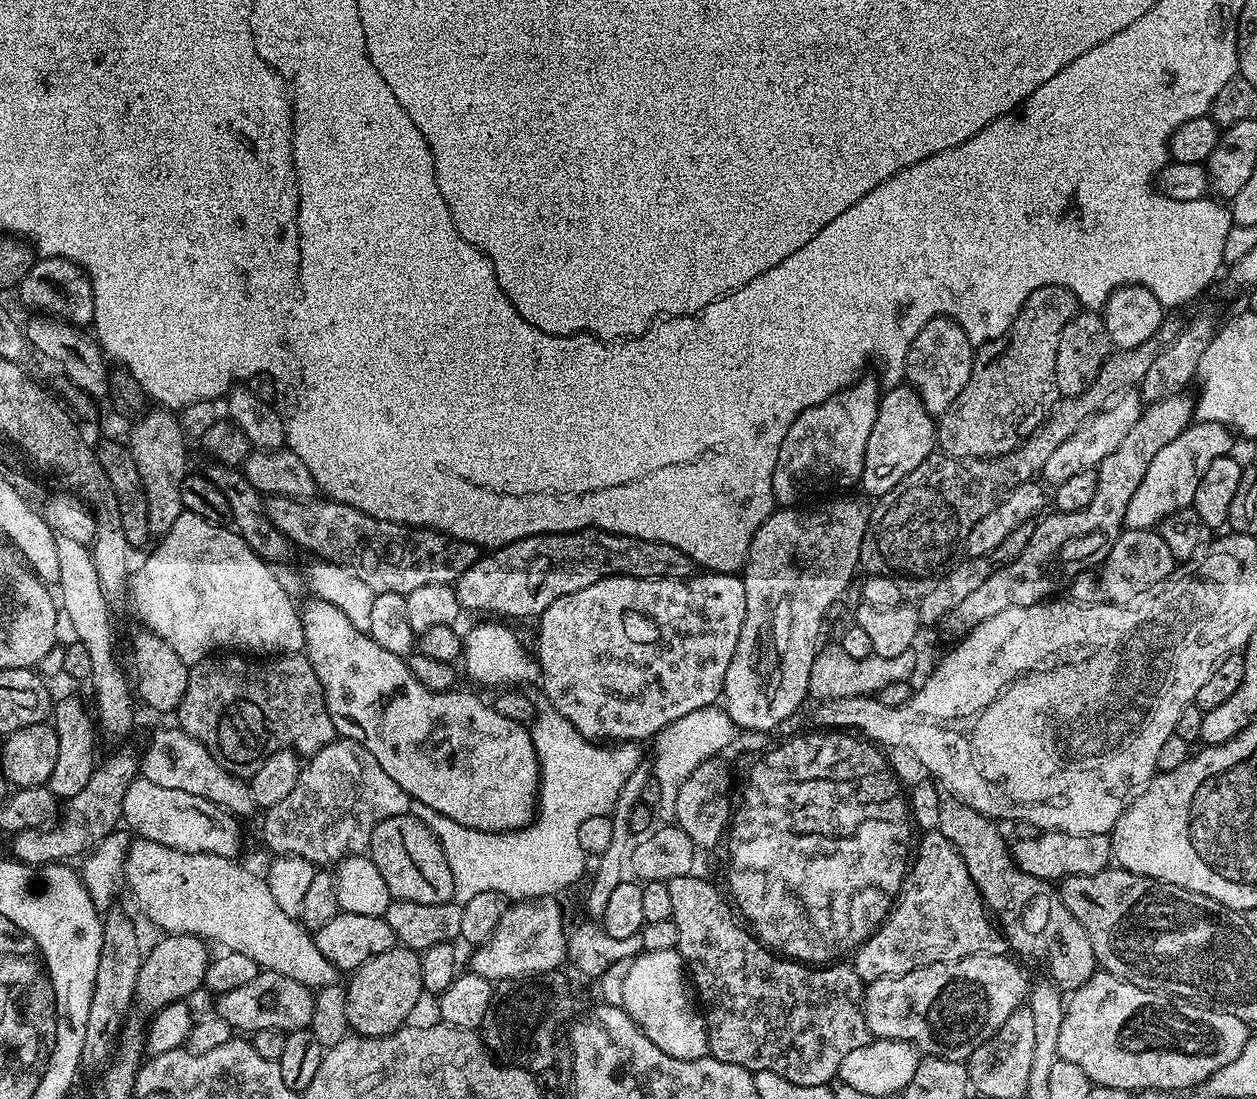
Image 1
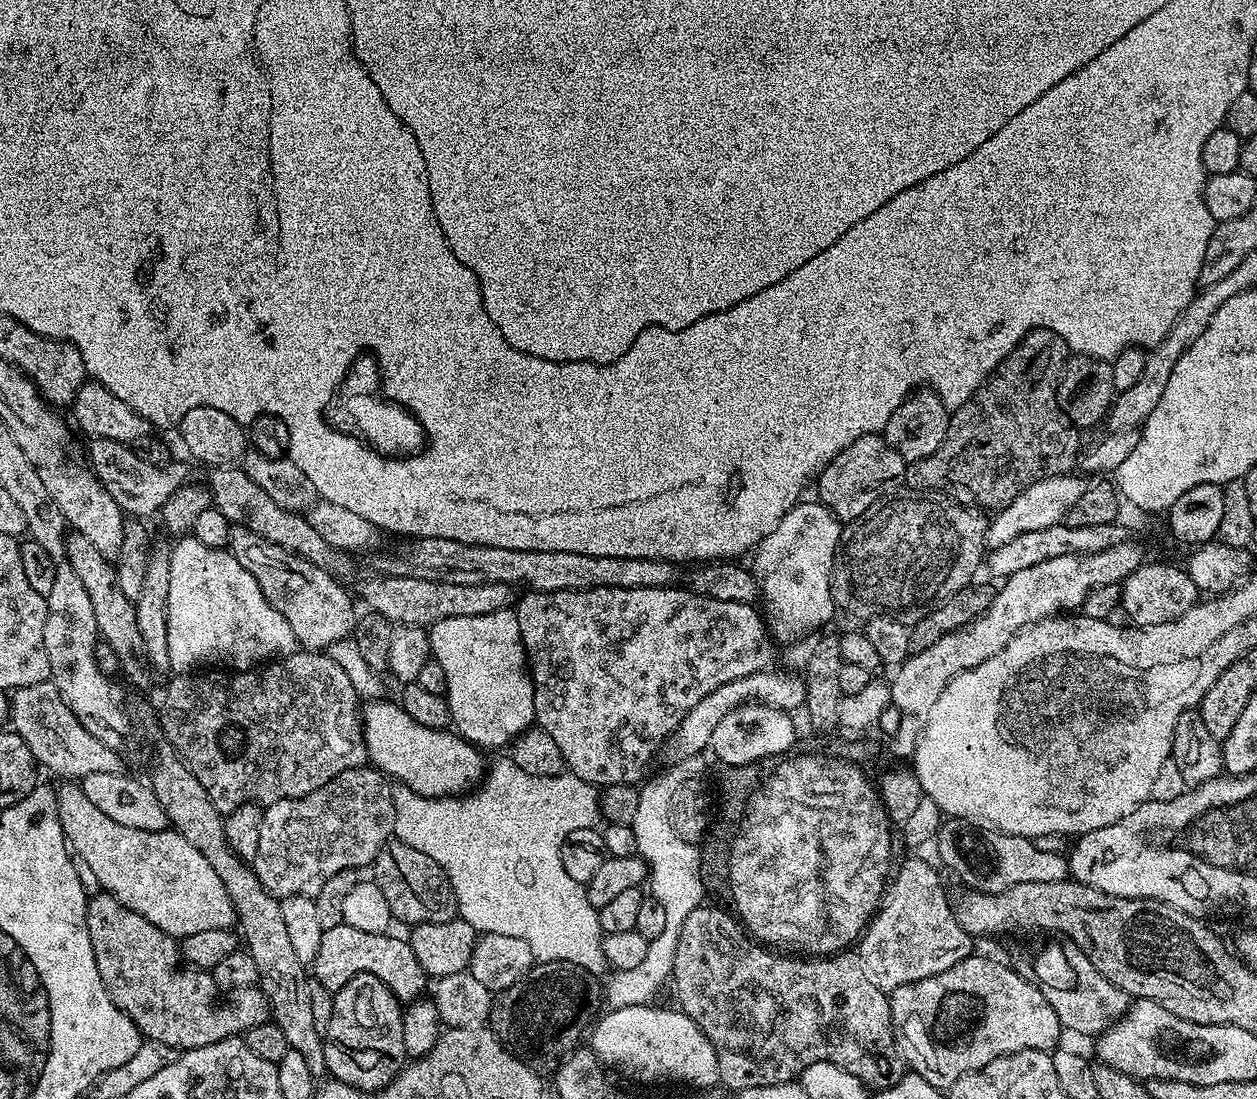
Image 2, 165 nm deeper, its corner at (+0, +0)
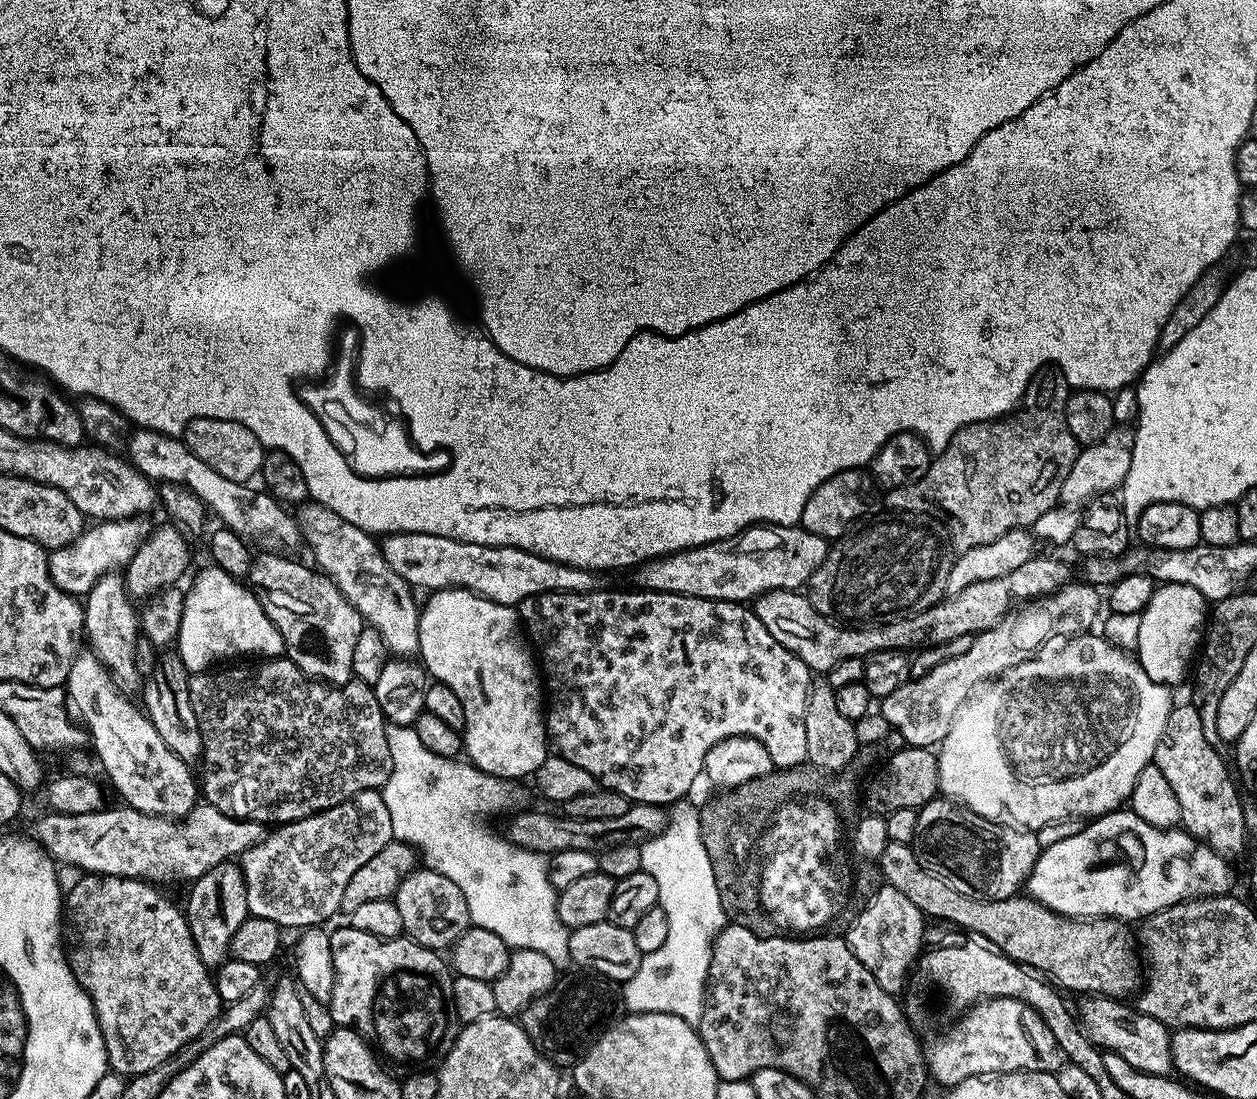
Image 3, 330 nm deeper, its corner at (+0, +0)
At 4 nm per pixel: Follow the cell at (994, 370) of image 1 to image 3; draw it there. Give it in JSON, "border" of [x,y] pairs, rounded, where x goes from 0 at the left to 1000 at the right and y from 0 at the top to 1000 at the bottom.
{"border":[[[840,344],[838,349],[827,349],[828,348],[819,348],[818,352],[814,354],[815,362],[813,367],[809,370],[808,374],[801,378],[795,384],[787,384],[784,386],[773,386],[769,389],[761,393],[757,397],[757,400],[751,408],[750,411],[747,412],[739,421],[738,427],[733,431],[733,435],[730,435],[727,439],[722,440],[719,444],[711,444],[706,449],[706,451],[703,455],[703,459],[710,466],[717,466],[717,470],[726,471],[722,470],[733,470],[735,473],[742,473],[743,476],[748,477],[748,480],[761,495],[761,500],[764,502],[768,502],[776,497],[784,497],[788,493],[791,493],[794,490],[797,490],[801,484],[806,484],[808,480],[814,480],[815,482],[820,481],[821,478],[832,468],[835,463],[841,461],[843,455],[843,447],[846,439],[851,431],[852,425],[854,424],[856,415],[858,412],[858,405],[854,395],[851,395],[851,388],[848,384],[848,372],[850,372],[850,361],[851,354],[846,345]]]}

